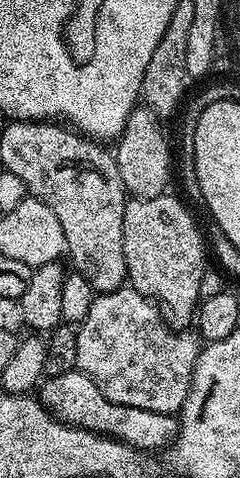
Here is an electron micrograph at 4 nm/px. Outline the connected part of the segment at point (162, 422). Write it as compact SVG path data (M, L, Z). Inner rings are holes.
M79 370L72 371L61 372L53 377L50 375L40 385L39 399L55 419L70 424L72 428L82 428L98 432L100 436L110 436L113 440L131 445L142 454L153 454L156 448L168 449L173 443L179 431L176 415L159 414L155 410L139 410L139 406L119 406L119 402L111 402L111 398L107 398L87 374Z

